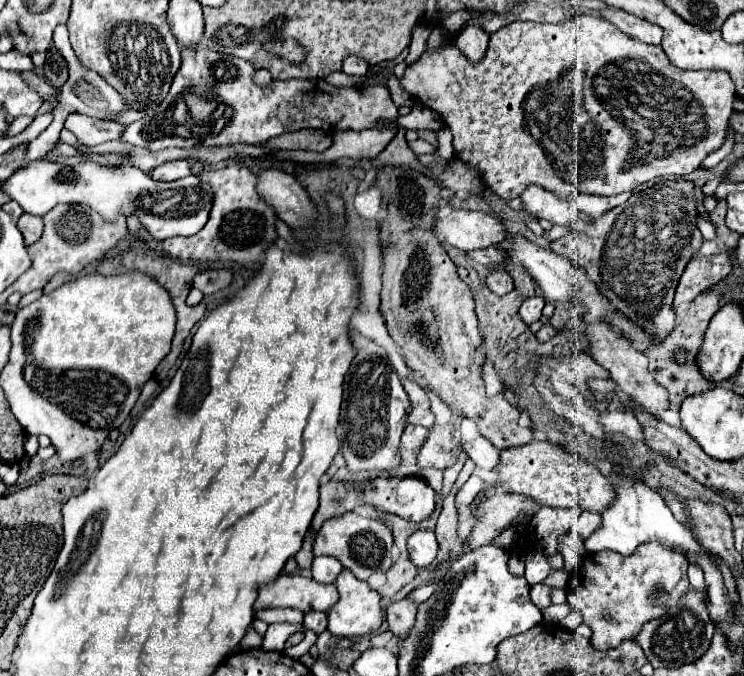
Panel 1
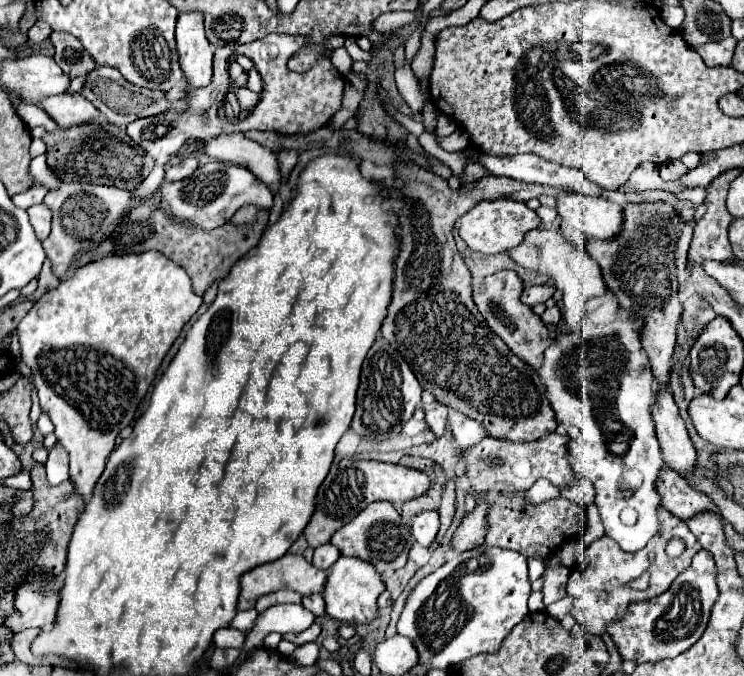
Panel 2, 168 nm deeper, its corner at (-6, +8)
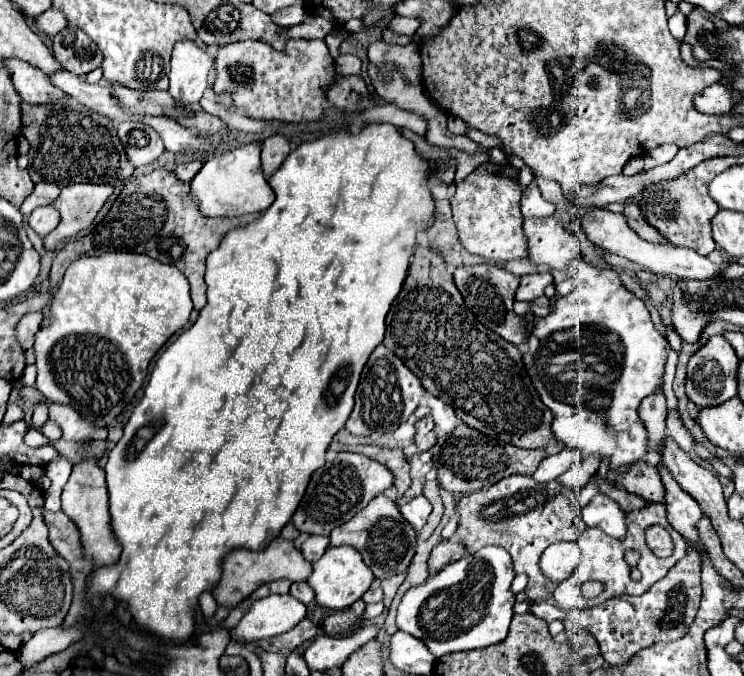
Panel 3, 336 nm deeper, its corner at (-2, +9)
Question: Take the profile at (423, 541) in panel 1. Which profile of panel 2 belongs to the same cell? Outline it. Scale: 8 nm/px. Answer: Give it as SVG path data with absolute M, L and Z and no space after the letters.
M434 510L420 512L412 518L412 536L422 546L430 546L434 542L438 528L440 528L440 522L438 522L438 514Z

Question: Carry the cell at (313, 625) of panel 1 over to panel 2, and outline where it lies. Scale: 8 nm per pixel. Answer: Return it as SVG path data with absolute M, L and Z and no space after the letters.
M310 594L310 596L302 596L302 606L308 608L312 614L316 616L324 616L326 610L324 610L324 598L322 594Z

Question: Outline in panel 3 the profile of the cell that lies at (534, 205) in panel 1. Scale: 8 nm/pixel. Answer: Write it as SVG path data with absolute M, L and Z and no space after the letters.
M596 207L596 209L588 209L588 213L580 221L582 221L582 227L584 227L588 239L596 247L602 247L610 253L626 257L628 261L634 261L640 267L652 269L654 273L662 273L672 279L676 279L676 277L698 279L698 281L722 279L722 269L726 269L724 263L712 263L708 257L698 255L694 249L676 247L676 245L656 245L656 243L648 243L648 241L640 239L638 233L634 233L634 229L630 229L630 225L626 225L626 217L622 217L622 213L612 213L608 209Z

